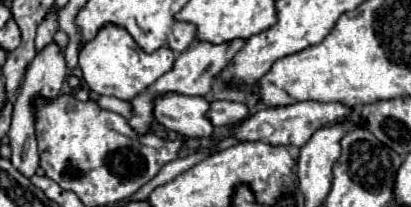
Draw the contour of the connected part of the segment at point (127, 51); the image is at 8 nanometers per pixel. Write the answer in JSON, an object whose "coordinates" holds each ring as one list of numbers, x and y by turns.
{"coordinates":[[106,24,98,34,80,48,80,68,88,88,96,96,116,96,122,100,132,100,142,94,150,84,154,84,162,74,174,66,174,52,170,48,158,48,152,54,144,52,134,38,116,24]]}

